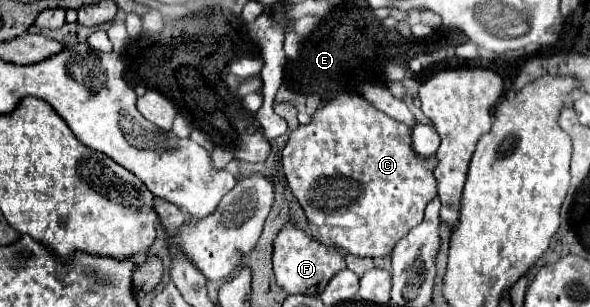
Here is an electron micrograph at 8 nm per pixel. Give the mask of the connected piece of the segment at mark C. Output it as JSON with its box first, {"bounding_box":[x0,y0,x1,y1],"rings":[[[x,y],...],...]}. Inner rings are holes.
{"bounding_box":[281,94,437,258],"rings":[[[339,94],[321,106],[309,124],[297,126],[281,152],[281,166],[293,196],[305,210],[307,220],[317,228],[321,242],[341,248],[353,256],[383,258],[395,244],[423,220],[425,206],[437,194],[433,168],[437,158],[419,158],[411,148],[411,130],[375,110],[360,94]]]}

